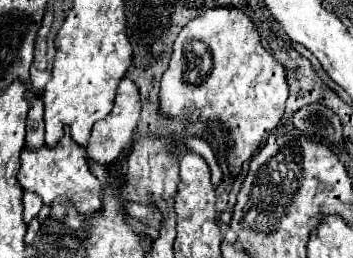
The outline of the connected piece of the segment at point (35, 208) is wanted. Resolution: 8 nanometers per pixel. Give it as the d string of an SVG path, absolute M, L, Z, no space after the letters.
M23 192L23 206L25 206L23 220L25 220L25 224L31 224L31 220L39 214L43 202L39 202L39 198L35 198L35 194L31 194L31 192Z

